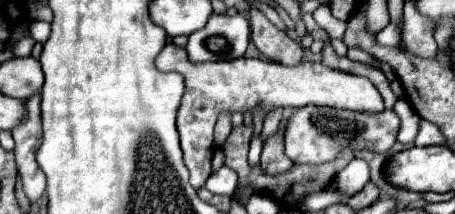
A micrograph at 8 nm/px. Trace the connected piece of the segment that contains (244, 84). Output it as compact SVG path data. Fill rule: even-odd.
M168 43L160 55L156 57L156 67L162 71L178 71L184 75L186 91L178 109L178 135L180 135L180 147L184 153L184 165L190 171L190 185L194 189L204 187L208 175L212 173L212 157L208 157L208 150L212 149L212 131L216 125L216 119L220 113L256 113L260 111L262 117L266 117L274 109L296 109L296 107L306 107L306 105L322 105L322 107L336 107L336 109L352 109L352 111L370 111L378 113L384 111L382 97L374 83L368 77L362 75L352 75L346 71L336 71L332 67L326 67L324 63L314 63L314 61L302 61L296 67L280 65L274 61L266 59L232 59L232 61L212 61L212 63L192 63L188 59L188 53L184 47L176 47L174 43Z

